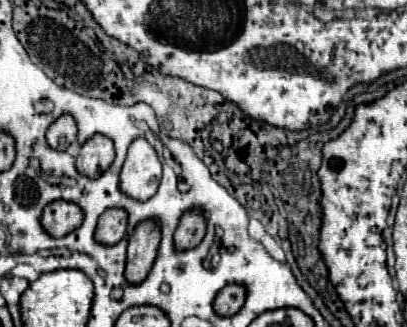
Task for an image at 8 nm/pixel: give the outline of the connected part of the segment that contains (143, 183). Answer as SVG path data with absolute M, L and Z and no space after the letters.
M136 139L120 173L120 191L136 201L150 199L158 189L160 177L162 165L154 147L146 139Z

